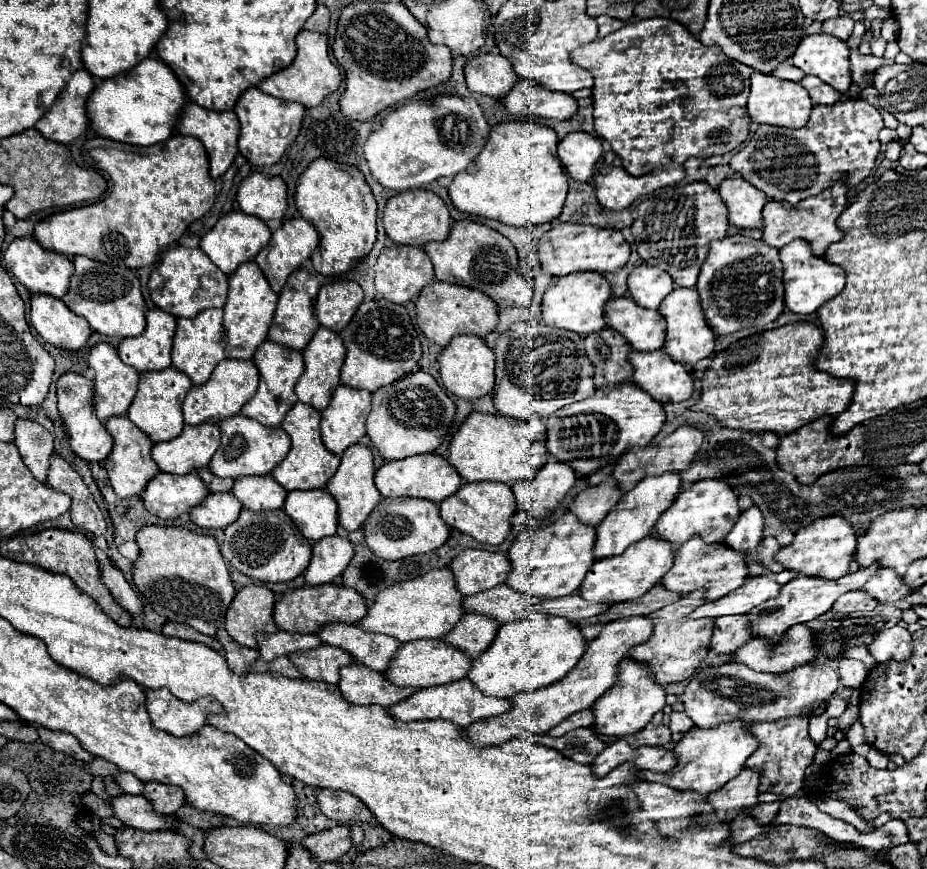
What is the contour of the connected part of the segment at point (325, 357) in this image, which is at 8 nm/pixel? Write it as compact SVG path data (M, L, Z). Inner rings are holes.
M319 327L315 331L313 339L309 341L309 345L303 349L303 359L305 359L305 373L301 375L301 379L295 387L295 393L297 393L301 403L307 403L307 405L315 407L317 411L323 411L331 401L333 389L341 383L339 371L341 371L341 365L345 361L345 345L337 333L333 333L331 329Z

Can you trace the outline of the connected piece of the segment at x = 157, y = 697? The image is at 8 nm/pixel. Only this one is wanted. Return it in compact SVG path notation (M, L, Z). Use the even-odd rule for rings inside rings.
M167 689L145 691L147 695L147 713L151 717L151 723L155 729L167 731L175 737L193 735L197 733L207 721L209 715L209 701L199 699L193 703L185 703L171 695Z

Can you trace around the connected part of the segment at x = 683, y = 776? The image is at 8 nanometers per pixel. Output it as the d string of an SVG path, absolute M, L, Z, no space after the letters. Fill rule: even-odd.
M735 719L727 725L717 725L713 729L699 729L691 727L683 739L675 745L675 755L679 759L677 767L671 769L669 773L651 773L651 771L641 771L639 777L655 783L669 785L673 789L693 789L707 797L709 793L721 789L729 779L737 777L739 771L745 767L747 757L759 747L759 741L751 735L749 723Z

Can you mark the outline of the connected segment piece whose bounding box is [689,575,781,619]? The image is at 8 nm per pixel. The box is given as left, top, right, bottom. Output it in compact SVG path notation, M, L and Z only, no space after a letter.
M767 575L753 577L751 581L747 581L745 585L741 585L733 593L727 593L727 595L719 597L717 601L699 605L695 611L689 613L689 617L699 619L699 617L719 617L719 615L747 613L753 605L761 605L769 597L775 597L779 593L779 589L781 589L781 585L777 585Z

